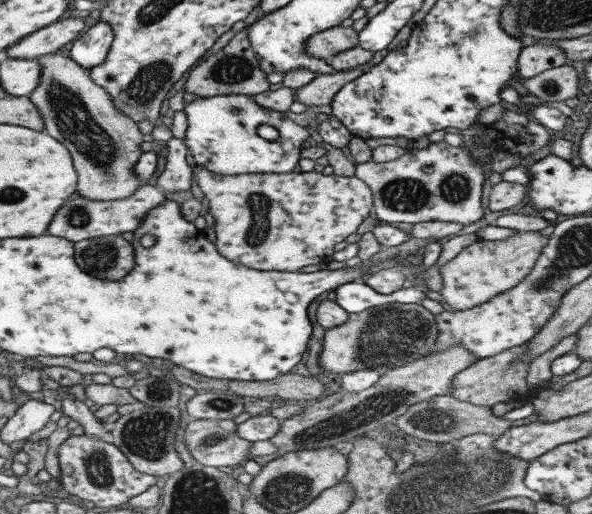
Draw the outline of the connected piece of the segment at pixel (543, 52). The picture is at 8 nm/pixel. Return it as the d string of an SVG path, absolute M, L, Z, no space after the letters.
M530 43L523 49L518 59L518 71L520 82L532 79L534 76L566 64L567 53L556 44Z

